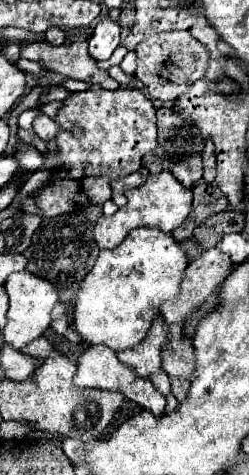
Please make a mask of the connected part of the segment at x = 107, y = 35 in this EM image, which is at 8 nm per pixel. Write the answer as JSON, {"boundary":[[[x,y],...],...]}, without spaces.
{"boundary":[[[104,18],[94,26],[94,32],[88,40],[88,50],[96,60],[108,60],[114,52],[114,48],[120,44],[122,24],[112,18]]]}

